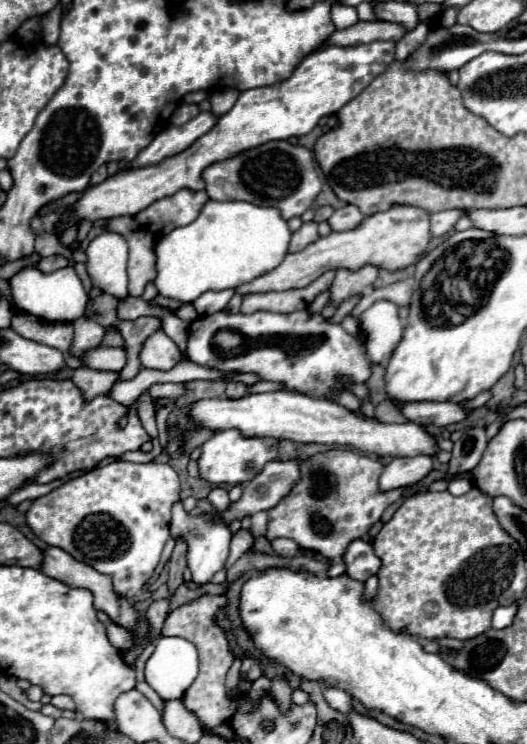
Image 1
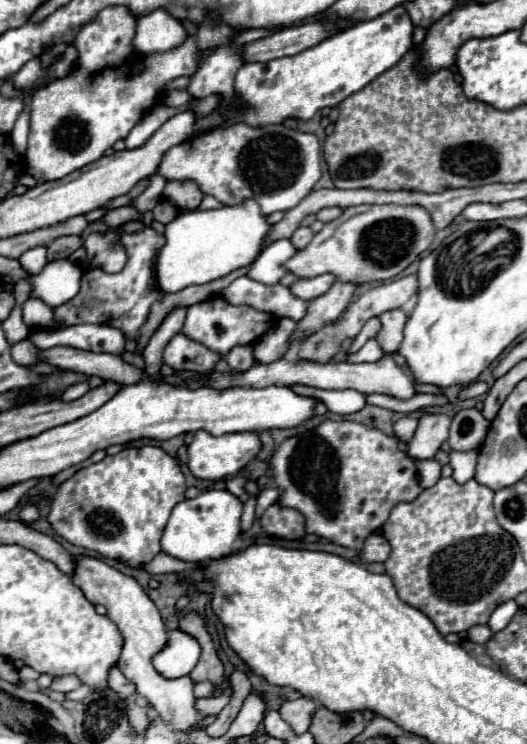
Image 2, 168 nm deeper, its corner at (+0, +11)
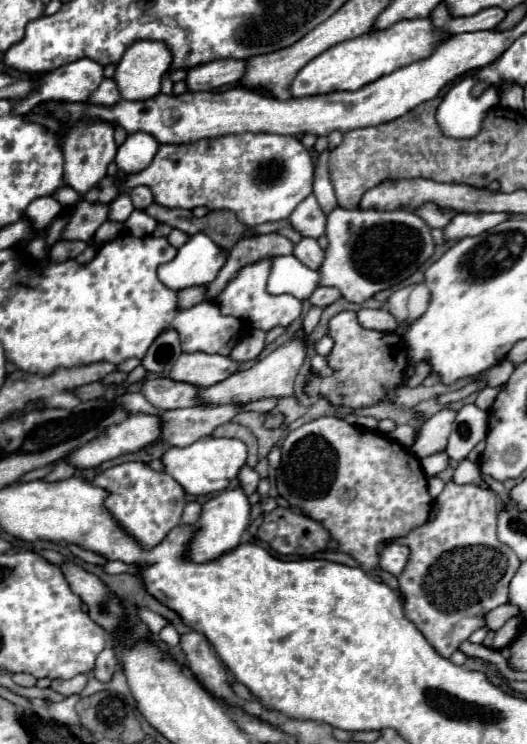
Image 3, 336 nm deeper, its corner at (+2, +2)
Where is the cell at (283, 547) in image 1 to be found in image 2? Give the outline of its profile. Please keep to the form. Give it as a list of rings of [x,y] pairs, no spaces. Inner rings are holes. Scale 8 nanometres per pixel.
[[[272,504],[260,518],[260,526],[266,534],[286,540],[298,540],[304,532],[304,520],[298,510],[282,508],[278,504]]]

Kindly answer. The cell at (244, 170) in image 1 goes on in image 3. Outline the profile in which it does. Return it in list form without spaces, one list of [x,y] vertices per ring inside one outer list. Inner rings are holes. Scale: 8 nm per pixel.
[[[238,133],[224,135],[218,139],[200,139],[186,145],[160,145],[152,165],[140,173],[124,175],[120,179],[124,191],[132,191],[138,185],[146,185],[154,193],[154,201],[164,207],[208,207],[208,209],[228,209],[238,215],[248,227],[256,227],[266,221],[288,219],[300,201],[312,193],[314,161],[310,151],[300,143],[298,137],[280,137],[270,133]]]

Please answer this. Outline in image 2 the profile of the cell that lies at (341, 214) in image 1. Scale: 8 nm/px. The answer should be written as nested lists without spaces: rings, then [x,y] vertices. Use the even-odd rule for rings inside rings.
[[[328,206],[328,208],[322,208],[316,216],[318,216],[318,220],[322,220],[322,222],[330,222],[330,220],[340,218],[342,212],[344,212],[344,208],[340,208],[340,206]]]

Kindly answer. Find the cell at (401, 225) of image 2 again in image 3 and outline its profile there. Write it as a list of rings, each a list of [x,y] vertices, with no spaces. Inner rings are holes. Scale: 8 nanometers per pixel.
[[[336,207],[328,213],[326,219],[326,237],[328,249],[324,265],[320,265],[320,285],[336,287],[344,299],[352,303],[364,303],[372,295],[382,289],[394,287],[406,277],[410,277],[424,261],[428,261],[434,253],[434,241],[430,235],[430,227],[412,211],[376,211],[376,209],[342,209]]]

